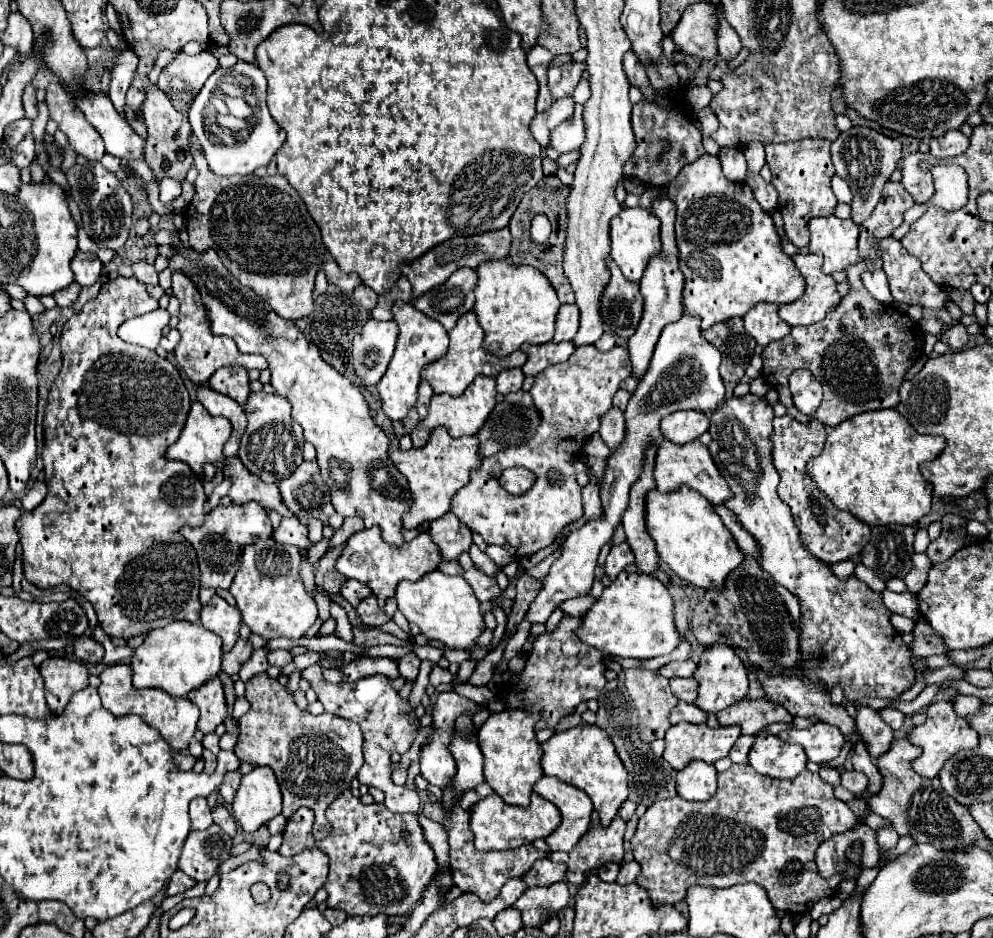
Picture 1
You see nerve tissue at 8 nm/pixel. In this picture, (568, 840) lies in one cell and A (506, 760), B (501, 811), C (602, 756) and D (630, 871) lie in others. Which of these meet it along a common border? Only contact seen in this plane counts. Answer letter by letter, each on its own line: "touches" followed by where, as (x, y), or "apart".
A: touches (536, 781)
B: touches (556, 807)
C: touches (572, 785)
D: apart

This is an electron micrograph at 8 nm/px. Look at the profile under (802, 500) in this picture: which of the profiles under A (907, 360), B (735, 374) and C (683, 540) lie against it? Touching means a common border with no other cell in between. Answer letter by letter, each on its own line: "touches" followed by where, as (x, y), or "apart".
A: touches (808, 420)
B: apart
C: apart

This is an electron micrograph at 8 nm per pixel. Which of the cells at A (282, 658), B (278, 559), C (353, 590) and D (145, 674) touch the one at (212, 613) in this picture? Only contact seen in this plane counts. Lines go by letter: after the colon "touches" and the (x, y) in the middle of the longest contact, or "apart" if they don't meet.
A: apart
B: touches (240, 612)
C: apart
D: touches (214, 633)

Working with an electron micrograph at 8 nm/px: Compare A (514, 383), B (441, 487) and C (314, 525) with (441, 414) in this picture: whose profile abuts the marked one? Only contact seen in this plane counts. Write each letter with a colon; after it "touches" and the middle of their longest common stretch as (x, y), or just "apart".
A: touches (495, 386)
B: touches (447, 430)
C: apart

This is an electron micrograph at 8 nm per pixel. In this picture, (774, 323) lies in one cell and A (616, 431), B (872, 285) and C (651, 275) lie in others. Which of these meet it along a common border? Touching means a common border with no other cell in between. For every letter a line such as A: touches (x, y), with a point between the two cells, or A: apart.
A: apart
B: apart
C: apart

